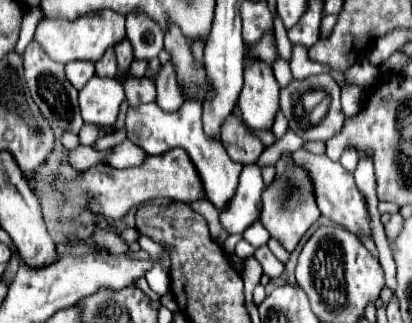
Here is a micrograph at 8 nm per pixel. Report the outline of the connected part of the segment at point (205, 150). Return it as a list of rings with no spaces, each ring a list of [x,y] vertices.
[[[183,102],[183,106],[177,112],[163,112],[157,104],[141,104],[137,106],[137,110],[131,108],[127,110],[125,128],[127,128],[127,138],[133,140],[137,146],[141,146],[147,154],[163,154],[165,150],[185,148],[201,174],[207,200],[211,200],[217,206],[217,210],[225,208],[225,204],[229,202],[229,198],[237,188],[237,178],[243,166],[227,156],[221,140],[205,134],[202,104]]]

